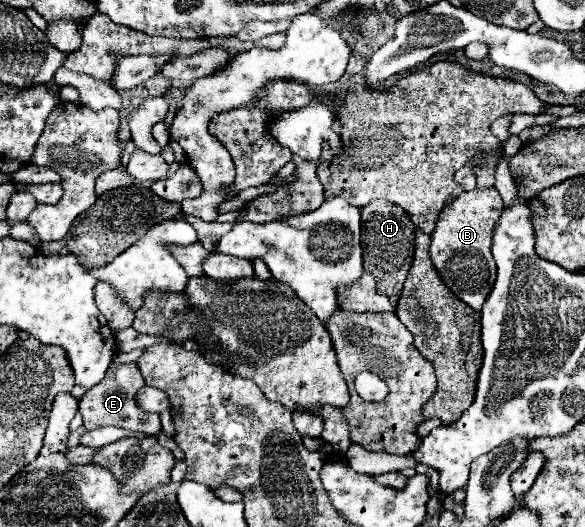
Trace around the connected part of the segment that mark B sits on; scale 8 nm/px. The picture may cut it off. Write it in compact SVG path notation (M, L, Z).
M496 188L462 192L452 204L448 204L448 208L444 208L444 212L440 212L432 232L430 256L434 268L442 276L444 284L476 312L482 310L482 304L492 292L492 284L496 280L496 264L490 254L490 246L492 232L502 210L502 198Z

